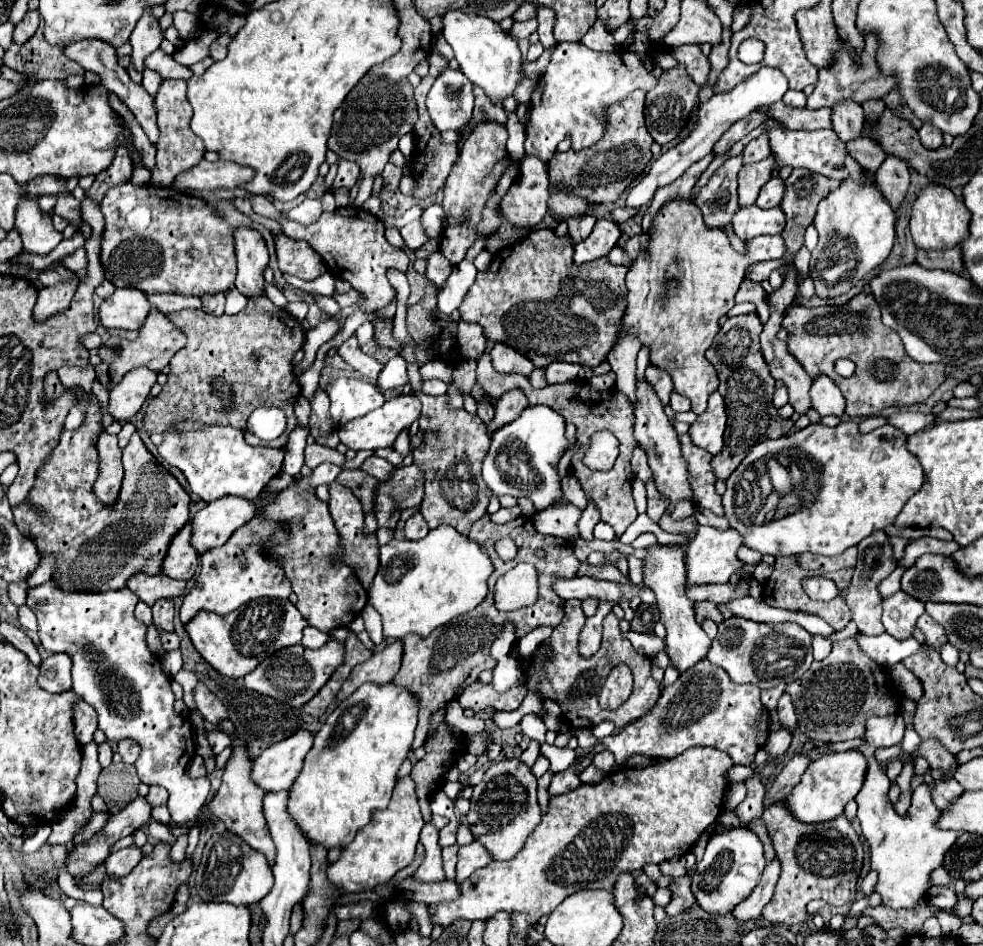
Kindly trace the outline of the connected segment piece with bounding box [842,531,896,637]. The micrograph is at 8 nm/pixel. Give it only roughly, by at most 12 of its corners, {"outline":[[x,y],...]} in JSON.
{"outline":[[884,531],[858,543],[842,597],[860,633],[884,633],[876,587],[896,569]]}

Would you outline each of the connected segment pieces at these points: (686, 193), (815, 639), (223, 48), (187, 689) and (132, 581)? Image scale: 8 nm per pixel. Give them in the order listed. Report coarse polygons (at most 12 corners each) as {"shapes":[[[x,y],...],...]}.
{"shapes":[[[714,153],[694,163],[674,183],[660,187],[648,207],[642,229],[650,227],[654,211],[674,197],[690,197]],[[812,635],[814,659],[822,661],[832,649],[832,641]],[[222,35],[212,43],[210,57],[216,61],[224,59],[230,35]],[[181,669],[175,676],[183,688],[183,700],[190,711],[197,710],[193,689],[194,673]],[[136,573],[126,587],[140,601],[154,605],[178,597],[186,581],[168,575]]]}

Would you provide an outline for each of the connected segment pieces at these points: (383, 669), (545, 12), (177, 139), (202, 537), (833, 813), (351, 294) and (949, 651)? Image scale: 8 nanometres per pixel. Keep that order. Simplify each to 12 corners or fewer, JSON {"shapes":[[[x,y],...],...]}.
{"shapes":[[[402,641],[354,667],[338,699],[362,683],[388,683],[402,665]],[[538,9],[540,43],[548,49],[556,41],[552,37],[554,11]],[[164,79],[156,93],[158,155],[152,185],[204,159],[190,131],[186,81]],[[236,495],[208,503],[192,519],[198,553],[224,545],[256,515]],[[860,751],[822,755],[788,795],[802,823],[842,815],[866,779]],[[352,289],[346,294],[335,292],[333,298],[340,305],[340,324],[346,321],[344,314],[354,309],[362,297]],[[945,643],[940,650],[944,663],[956,667],[959,651]]]}

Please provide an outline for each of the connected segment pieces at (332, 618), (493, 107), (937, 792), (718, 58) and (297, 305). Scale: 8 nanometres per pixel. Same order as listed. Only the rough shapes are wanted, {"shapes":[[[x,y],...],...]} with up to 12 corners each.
{"shapes":[[[322,463],[260,517],[292,539],[284,561],[308,625],[348,627],[368,601],[344,563],[328,503],[314,488],[340,467]],[[474,87],[474,115],[468,127],[458,131],[464,139],[478,123],[494,121],[506,127],[506,113]],[[956,779],[938,781],[932,791],[934,803],[942,809],[964,789]],[[724,29],[722,43],[710,53],[710,79],[716,83],[718,75],[728,63],[732,31]],[[293,302],[287,311],[302,322],[308,312],[306,302]]]}

